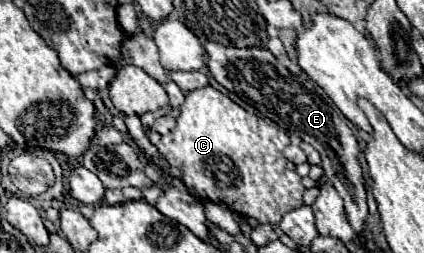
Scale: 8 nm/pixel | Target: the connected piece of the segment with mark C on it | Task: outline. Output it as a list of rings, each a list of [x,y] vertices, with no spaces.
[[[204,87],[186,93],[184,103],[180,105],[178,125],[170,133],[162,135],[158,143],[158,151],[184,173],[184,185],[190,187],[198,197],[208,199],[216,205],[224,205],[242,217],[254,217],[258,223],[278,225],[282,217],[302,207],[302,195],[306,187],[302,185],[302,177],[288,169],[288,159],[284,157],[284,147],[288,145],[288,135],[274,123],[242,109],[230,97],[222,95],[214,87]]]

